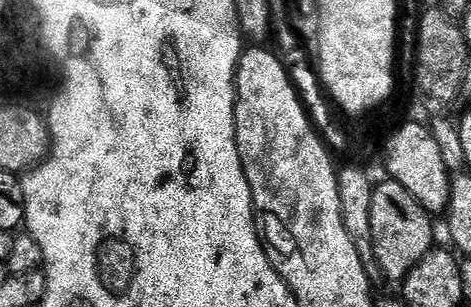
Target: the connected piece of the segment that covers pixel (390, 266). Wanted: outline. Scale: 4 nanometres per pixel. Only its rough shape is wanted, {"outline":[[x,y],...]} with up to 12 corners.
{"outline":[[401,184],[372,188],[377,271],[403,281],[434,250],[431,215]]}

